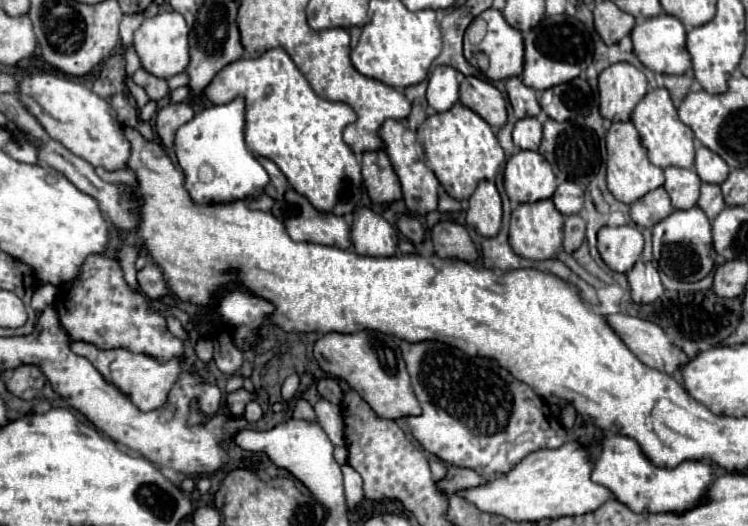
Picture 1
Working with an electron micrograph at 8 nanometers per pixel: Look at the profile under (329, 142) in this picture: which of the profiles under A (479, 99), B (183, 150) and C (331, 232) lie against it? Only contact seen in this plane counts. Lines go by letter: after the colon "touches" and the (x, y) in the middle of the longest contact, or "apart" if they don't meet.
A: apart
B: touches (244, 119)
C: touches (312, 204)

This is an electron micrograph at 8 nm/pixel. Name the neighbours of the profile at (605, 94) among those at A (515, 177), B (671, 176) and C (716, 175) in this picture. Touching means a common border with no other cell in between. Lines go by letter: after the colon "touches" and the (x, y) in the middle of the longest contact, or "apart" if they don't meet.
A: apart
B: apart
C: apart

